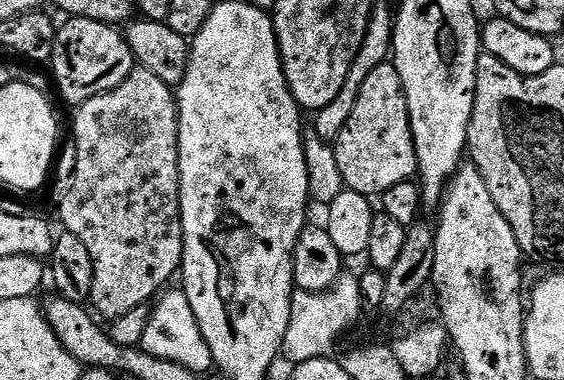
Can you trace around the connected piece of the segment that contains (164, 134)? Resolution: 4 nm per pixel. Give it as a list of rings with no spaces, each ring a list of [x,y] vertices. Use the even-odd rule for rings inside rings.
[[[137,67],[119,87],[87,99],[76,113],[73,149],[77,158],[73,161],[69,190],[61,201],[61,221],[91,251],[92,308],[105,317],[125,317],[144,301],[152,302],[181,268],[185,236],[181,226],[181,172],[177,158],[177,98],[159,75]]]

